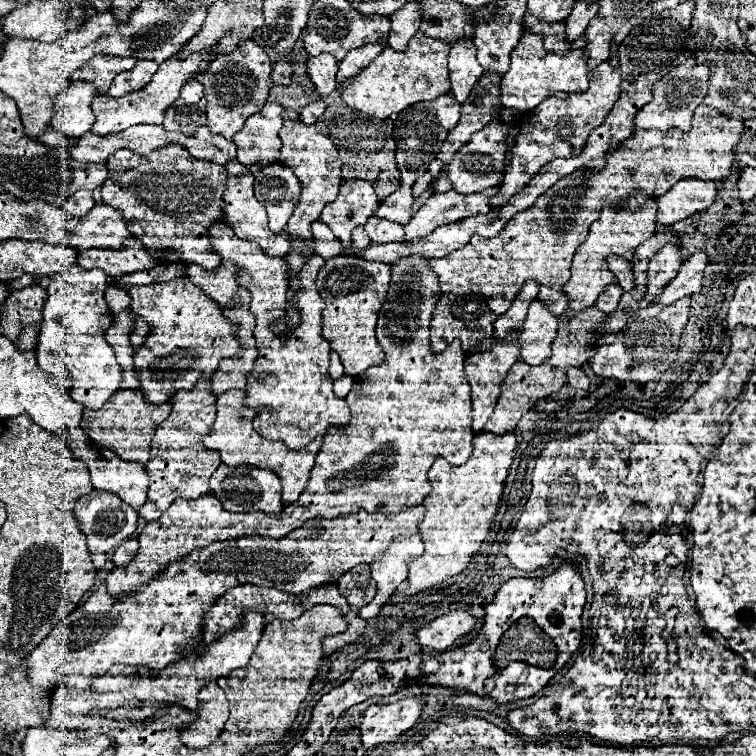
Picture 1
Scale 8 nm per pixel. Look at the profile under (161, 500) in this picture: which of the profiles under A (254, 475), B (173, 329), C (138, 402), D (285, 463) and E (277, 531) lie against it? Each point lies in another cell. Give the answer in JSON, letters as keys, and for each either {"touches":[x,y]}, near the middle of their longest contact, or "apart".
{"A":{"touches":[211,476]},"B":{"touches":[188,389]},"C":{"touches":[155,430]},"D":{"touches":[209,432]},"E":{"touches":[178,499]}}

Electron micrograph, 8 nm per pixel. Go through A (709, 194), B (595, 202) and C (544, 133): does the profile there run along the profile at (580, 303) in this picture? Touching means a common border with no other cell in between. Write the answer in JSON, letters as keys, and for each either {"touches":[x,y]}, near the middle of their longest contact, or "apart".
{"A":{"touches":[656,212]},"B":{"touches":[597,219]},"C":"apart"}

